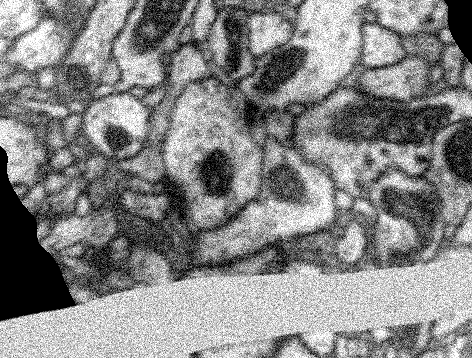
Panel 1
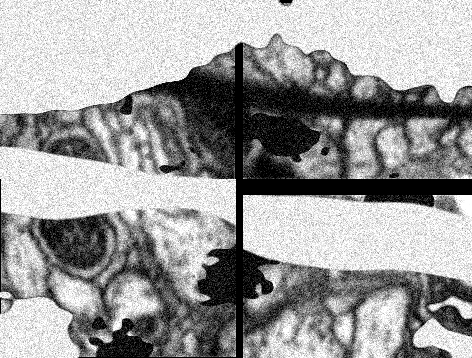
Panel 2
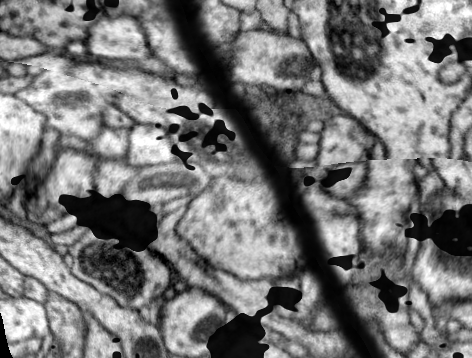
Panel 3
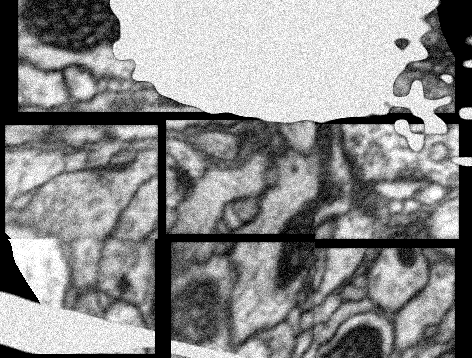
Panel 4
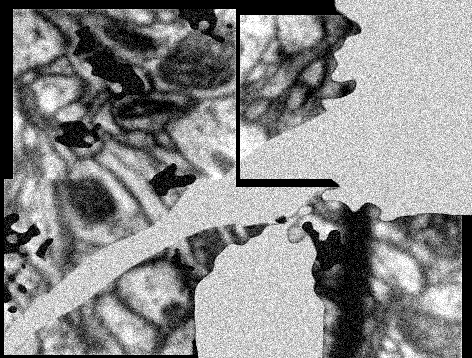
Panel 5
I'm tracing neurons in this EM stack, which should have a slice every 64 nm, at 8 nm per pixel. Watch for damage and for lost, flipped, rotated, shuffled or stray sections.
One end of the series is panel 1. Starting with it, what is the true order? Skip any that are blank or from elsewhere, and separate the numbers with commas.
1, 3, 2, 4, 5

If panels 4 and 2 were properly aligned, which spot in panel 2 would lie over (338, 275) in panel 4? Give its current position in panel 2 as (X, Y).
(162, 237)

